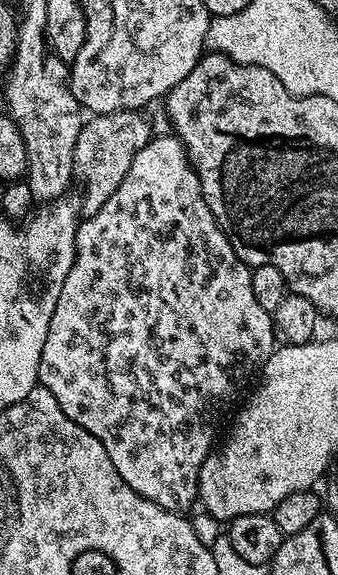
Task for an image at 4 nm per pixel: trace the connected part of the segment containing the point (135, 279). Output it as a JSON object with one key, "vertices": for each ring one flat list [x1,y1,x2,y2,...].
{"vertices":[[176,136,169,137,151,137,150,142,144,144,144,148,140,148,140,152,136,152,136,160,132,160,132,168,128,168,128,176,124,176,124,180,120,180,120,188,116,188,116,192,112,192,112,196,108,196,108,204,104,204,104,208,100,208,100,212,96,212,96,216,82,218,79,221,78,231,76,232,74,263,68,272,68,277,64,280,64,288,60,288,60,300,56,300,56,312,52,312,52,320,48,324,48,340,44,340,44,352,40,352,38,381,44,388,48,388,48,392,52,392,52,396,56,396,56,404,60,404,60,408,64,412,64,416,68,416,68,420,76,420,76,424,80,424,80,428,84,428,84,432,92,432,92,436,96,436,96,440,100,440,100,444,104,444,104,452,108,452,108,460,112,460,112,464,116,464,116,472,120,472,124,484,128,484,128,488,132,488,132,492,140,492,140,496,152,500,152,504,160,504,160,508,165,510,186,512,190,505,195,505,198,502,200,468,204,464,204,460,209,456,210,451,215,449,216,438,214,442,214,429,218,426,218,417,222,414,222,405,225,402,232,401,241,392,242,385,253,374,255,377,261,371,263,364,269,360,271,354,276,349,276,339,274,337,274,320,271,311,260,308,256,295,252,293,251,267,242,262,240,256,236,256,236,252,232,248,230,241,226,238,225,232,216,224,216,220,204,200,204,192,200,188,198,174,190,163,190,158,186,154,184,144]]}

